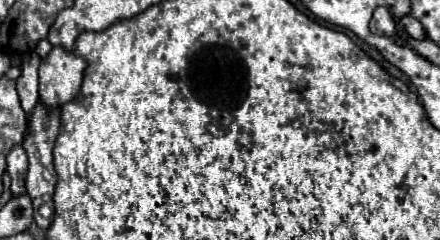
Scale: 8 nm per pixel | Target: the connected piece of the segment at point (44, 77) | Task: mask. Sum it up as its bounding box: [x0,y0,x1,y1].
[40,47,86,107]

